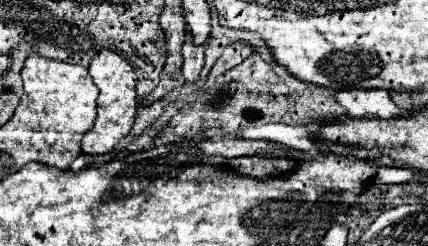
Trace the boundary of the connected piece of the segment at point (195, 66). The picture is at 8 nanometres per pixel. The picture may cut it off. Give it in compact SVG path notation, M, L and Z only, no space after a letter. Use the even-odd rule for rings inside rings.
M186 41L184 49L182 49L182 55L184 55L184 65L182 65L182 75L186 81L196 81L202 67L204 67L204 47L202 45L196 45L190 41Z

